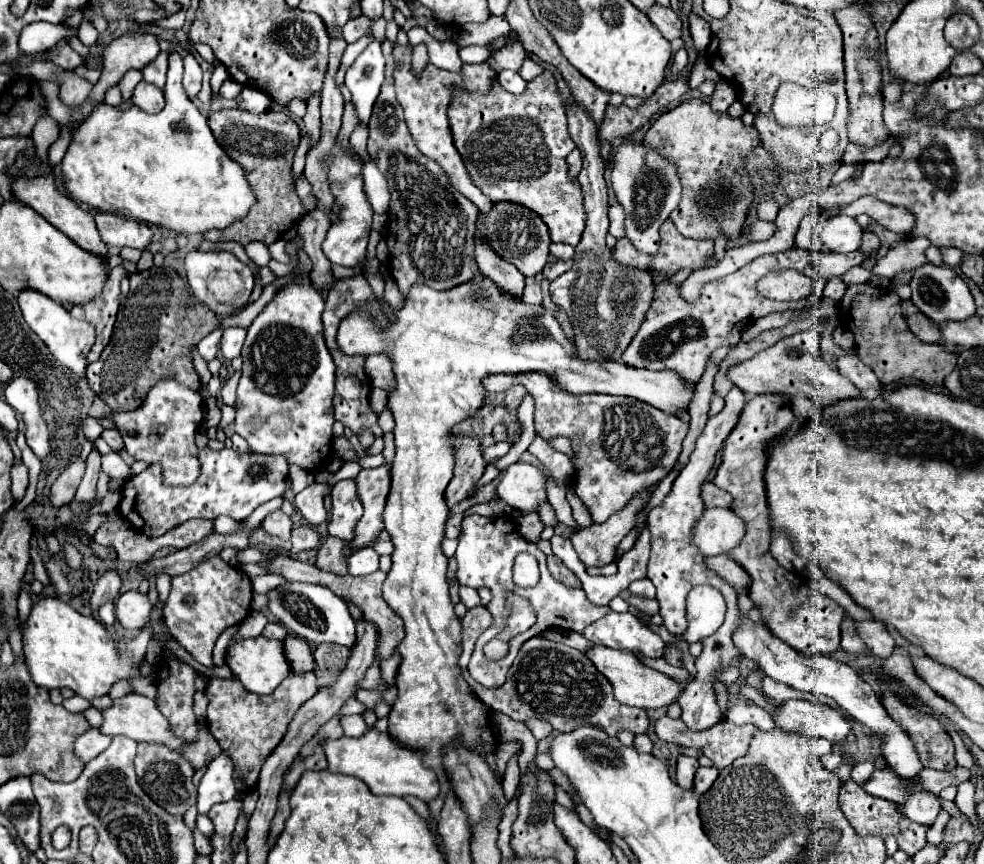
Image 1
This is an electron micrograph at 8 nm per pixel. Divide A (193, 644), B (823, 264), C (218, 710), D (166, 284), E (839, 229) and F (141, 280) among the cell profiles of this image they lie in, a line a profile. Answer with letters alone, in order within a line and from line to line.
A
B
C
D F
E

